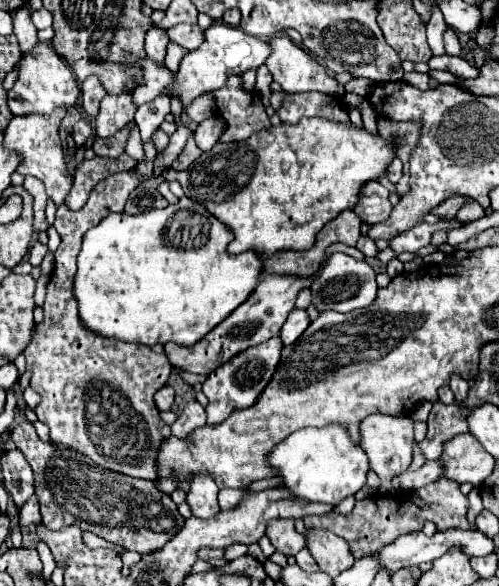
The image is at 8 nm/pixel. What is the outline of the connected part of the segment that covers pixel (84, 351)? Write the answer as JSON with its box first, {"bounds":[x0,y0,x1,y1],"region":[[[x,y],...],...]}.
{"bounds":[24,170,172,480],"region":[[[134,170],[118,172],[94,186],[82,210],[72,212],[64,204],[58,206],[54,228],[62,242],[54,252],[54,270],[44,302],[44,322],[36,326],[36,334],[24,350],[24,356],[28,362],[26,370],[32,372],[30,386],[42,398],[36,406],[36,416],[48,424],[54,444],[74,448],[102,468],[120,474],[126,472],[132,478],[156,480],[158,452],[162,442],[170,436],[170,426],[162,422],[154,404],[154,394],[166,384],[172,372],[164,346],[130,344],[90,332],[80,320],[72,286],[82,236],[110,212],[122,212],[130,192],[142,180],[144,176]]]}

